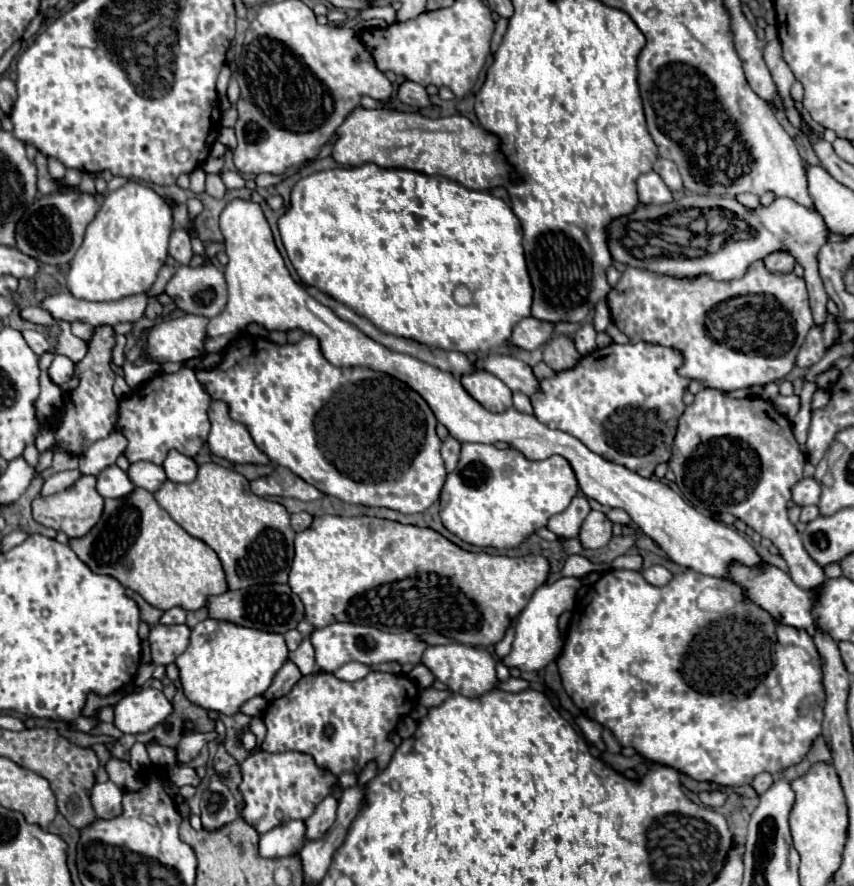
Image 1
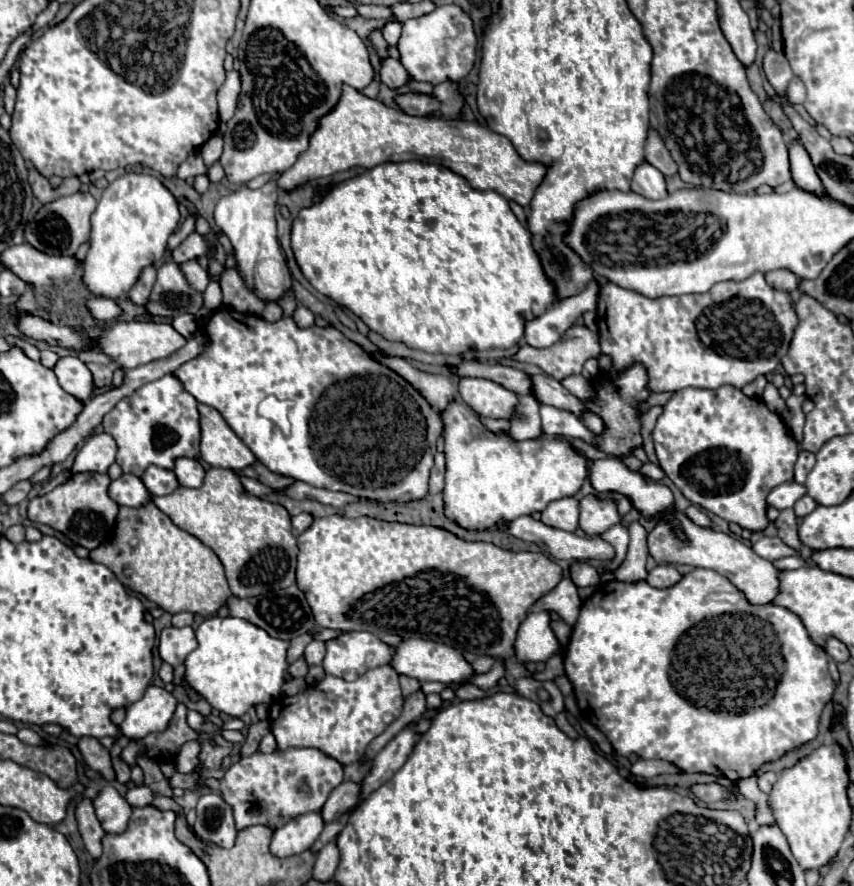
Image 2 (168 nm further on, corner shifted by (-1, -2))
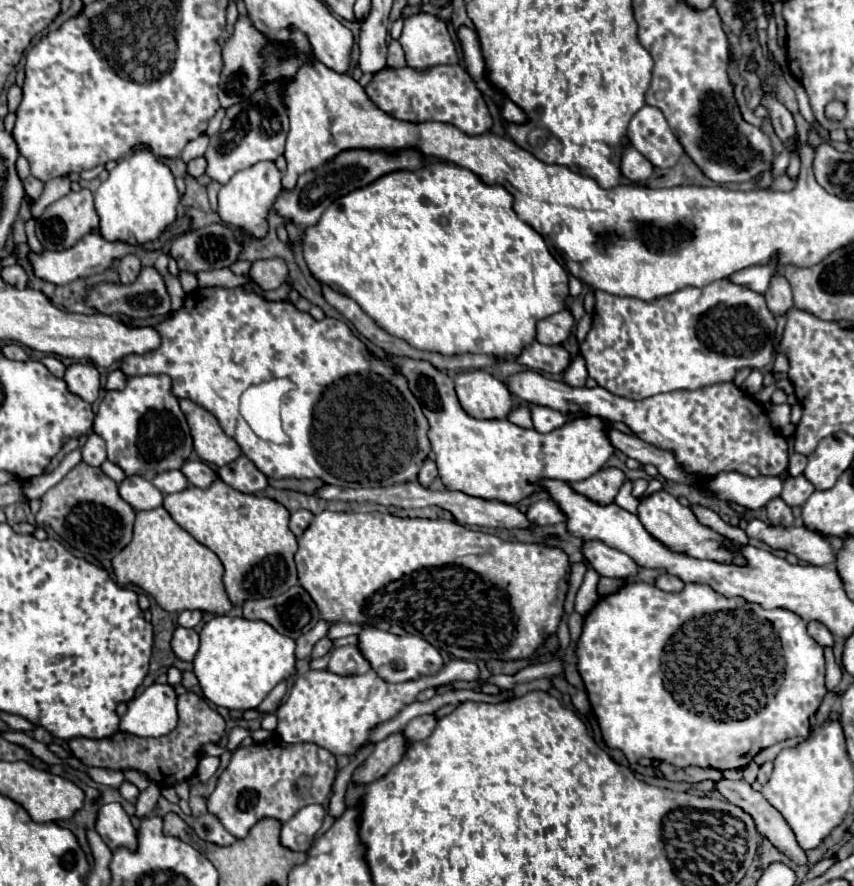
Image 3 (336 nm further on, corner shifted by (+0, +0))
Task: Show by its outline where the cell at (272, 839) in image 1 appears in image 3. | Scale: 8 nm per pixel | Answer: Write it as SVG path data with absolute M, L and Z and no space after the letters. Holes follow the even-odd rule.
M308 805L300 809L290 821L282 825L280 843L292 851L308 851L316 831L322 827L324 815L326 811L322 805Z

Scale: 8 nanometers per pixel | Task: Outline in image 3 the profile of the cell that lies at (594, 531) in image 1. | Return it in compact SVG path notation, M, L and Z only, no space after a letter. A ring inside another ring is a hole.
M612 467L612 469L602 469L584 481L572 483L570 487L576 493L588 497L590 501L596 501L598 505L610 505L616 493L620 491L622 483L624 483L624 473Z

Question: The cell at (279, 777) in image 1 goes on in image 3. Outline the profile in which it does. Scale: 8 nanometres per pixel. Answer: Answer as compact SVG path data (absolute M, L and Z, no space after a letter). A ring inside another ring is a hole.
M266 741L266 743L254 743L250 747L238 747L228 767L218 777L216 789L208 799L208 811L218 815L222 825L234 837L242 839L246 837L250 827L254 827L262 817L272 817L272 819L286 823L302 807L312 805L312 803L322 805L330 795L334 779L336 779L336 757L328 753L328 749L322 749L314 743L288 745L284 741Z

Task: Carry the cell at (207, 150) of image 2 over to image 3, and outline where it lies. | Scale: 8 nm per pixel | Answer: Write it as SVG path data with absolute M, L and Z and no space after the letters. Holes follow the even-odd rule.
M198 157L198 159L192 159L190 163L188 163L188 173L192 175L192 177L202 177L204 173L206 173L206 161L204 161L204 157Z

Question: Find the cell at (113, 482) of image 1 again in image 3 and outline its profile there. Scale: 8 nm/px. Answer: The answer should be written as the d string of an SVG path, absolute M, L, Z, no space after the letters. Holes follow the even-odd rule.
M130 475L118 485L120 497L132 505L136 511L140 509L156 509L162 505L164 495L144 477L140 475Z

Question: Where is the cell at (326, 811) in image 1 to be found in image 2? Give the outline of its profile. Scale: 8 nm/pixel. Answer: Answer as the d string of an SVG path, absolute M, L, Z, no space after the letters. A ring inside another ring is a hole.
M343 781L339 787L333 789L333 793L329 795L325 807L321 809L323 819L335 821L341 813L345 813L347 809L353 809L361 799L361 783L355 781Z

